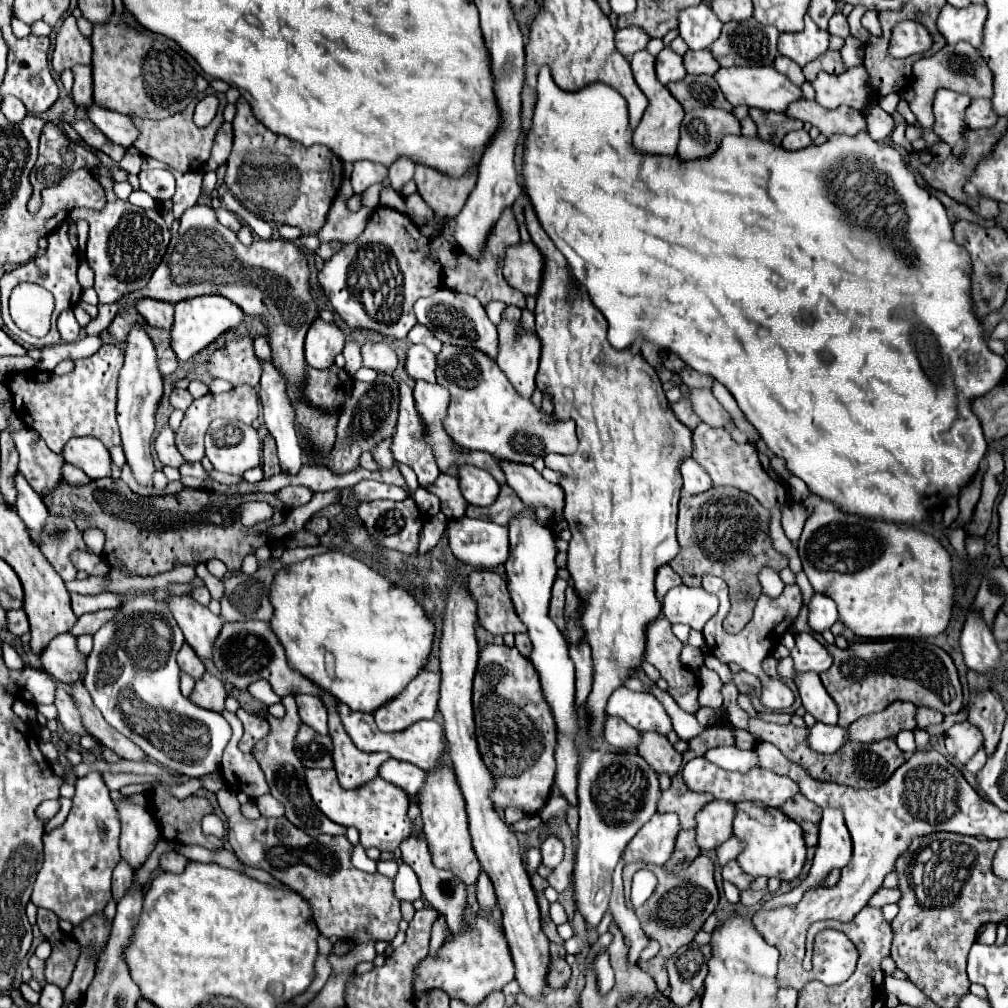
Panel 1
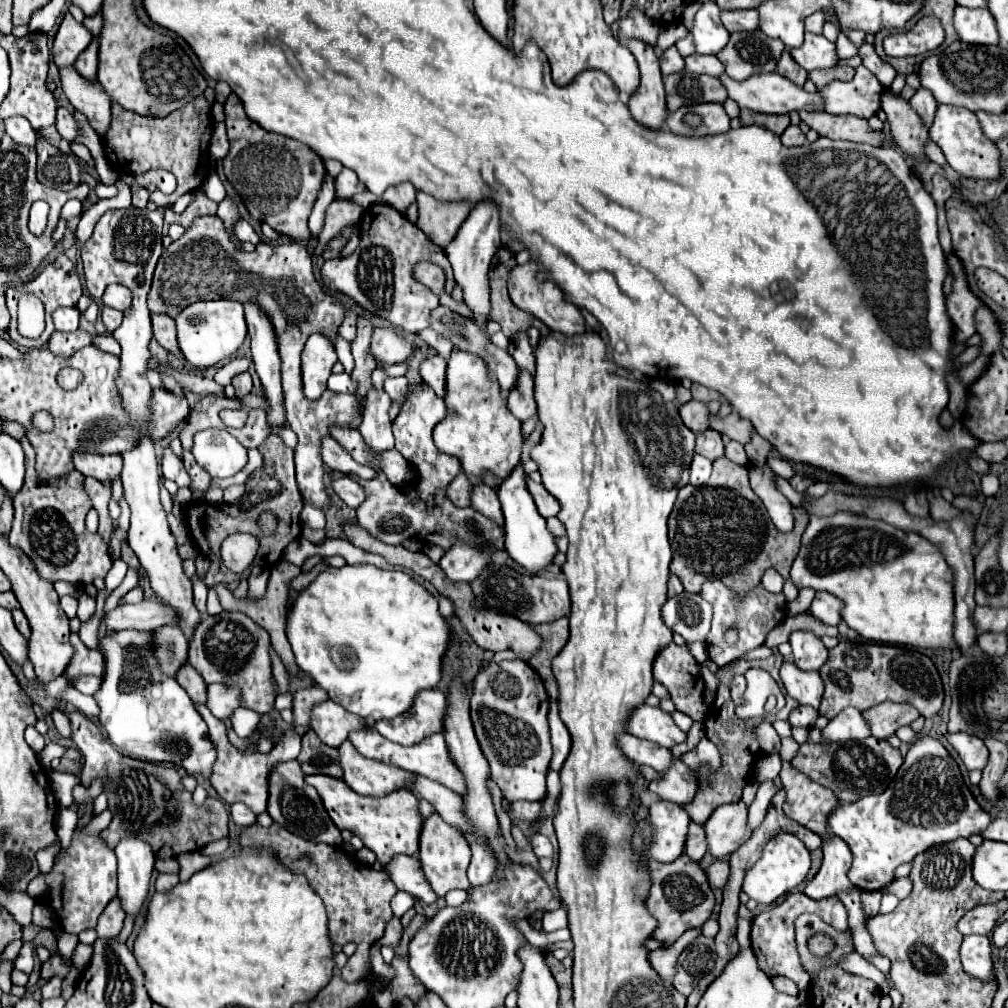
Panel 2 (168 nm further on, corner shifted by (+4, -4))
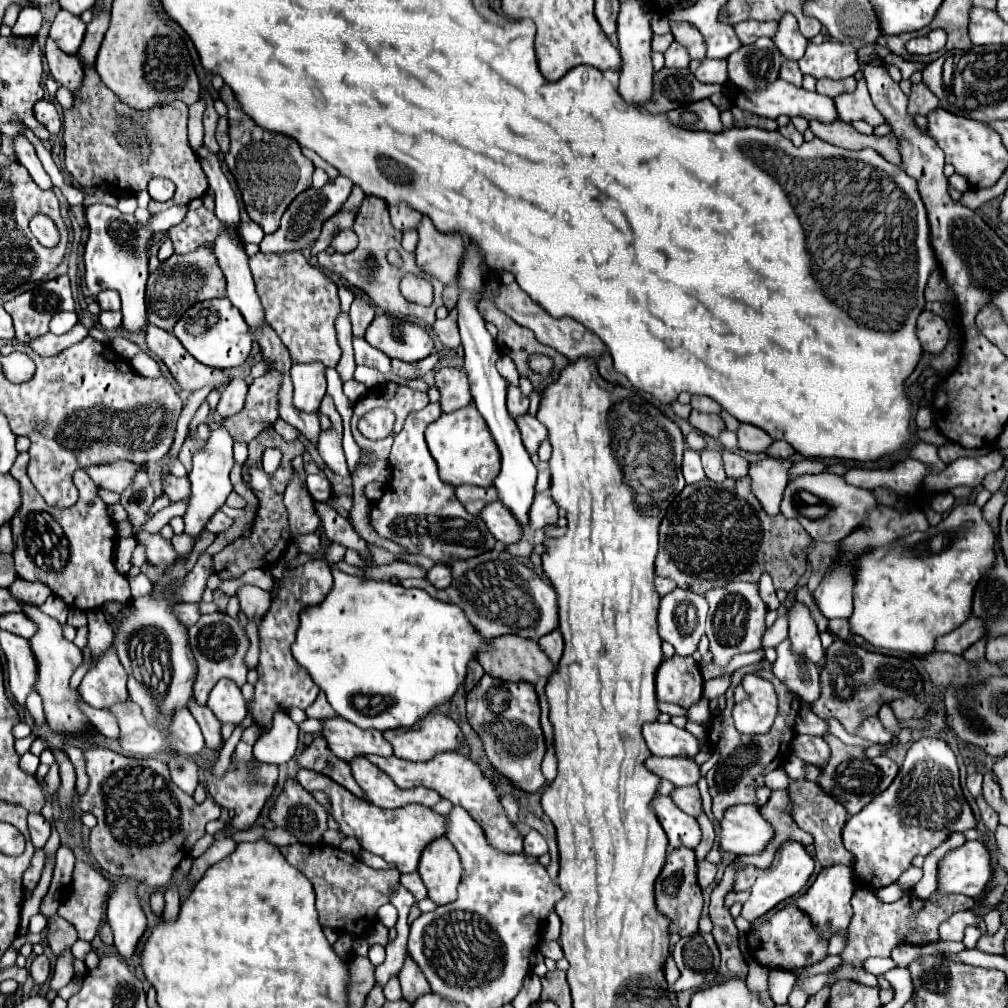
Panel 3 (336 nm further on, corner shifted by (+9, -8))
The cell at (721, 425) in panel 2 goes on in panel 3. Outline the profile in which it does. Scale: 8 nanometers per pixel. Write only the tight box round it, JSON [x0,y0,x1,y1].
[738,424,774,452]

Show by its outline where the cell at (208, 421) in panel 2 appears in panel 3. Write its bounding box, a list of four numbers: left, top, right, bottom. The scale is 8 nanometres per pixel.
[220,370,282,442]

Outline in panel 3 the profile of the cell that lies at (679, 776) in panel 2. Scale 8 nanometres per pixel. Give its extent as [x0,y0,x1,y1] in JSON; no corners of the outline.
[672,786,702,816]

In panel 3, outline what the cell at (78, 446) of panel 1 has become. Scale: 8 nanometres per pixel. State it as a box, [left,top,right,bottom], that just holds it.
[86,460,142,492]

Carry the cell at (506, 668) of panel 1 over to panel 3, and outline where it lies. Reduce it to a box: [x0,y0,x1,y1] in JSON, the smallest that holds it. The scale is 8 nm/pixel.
[466,674,546,792]

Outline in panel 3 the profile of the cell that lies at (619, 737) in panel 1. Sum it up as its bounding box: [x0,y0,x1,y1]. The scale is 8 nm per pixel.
[646,756,700,786]

